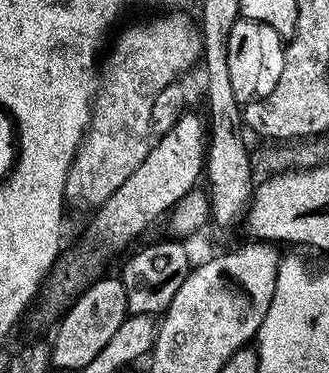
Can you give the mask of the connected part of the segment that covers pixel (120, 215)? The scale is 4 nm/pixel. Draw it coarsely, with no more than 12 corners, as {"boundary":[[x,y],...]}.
{"boundary":[[187,110],[54,261],[37,301],[53,325],[110,254],[204,176],[207,121]]}

